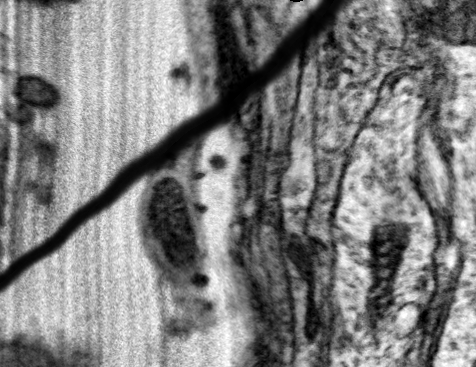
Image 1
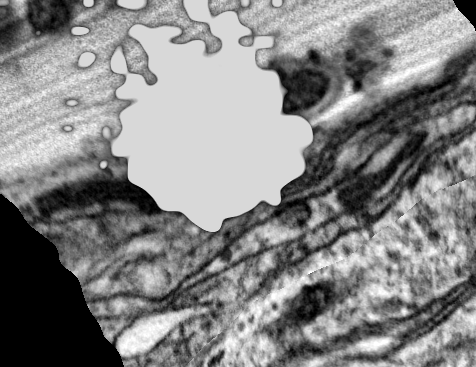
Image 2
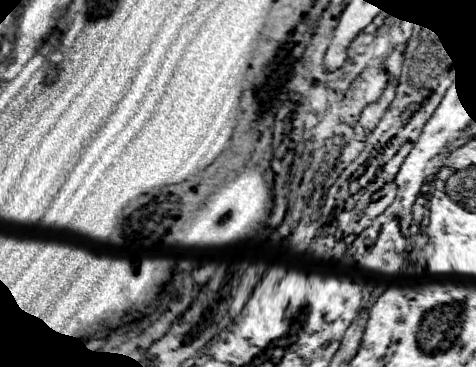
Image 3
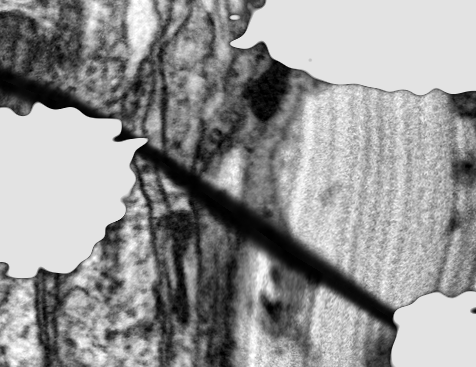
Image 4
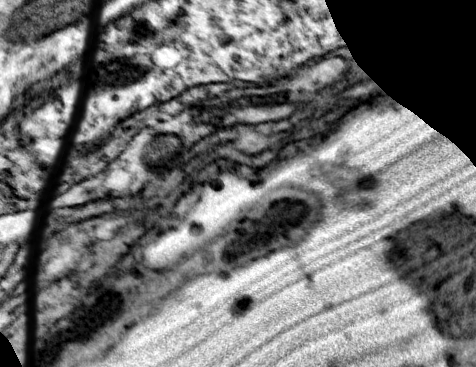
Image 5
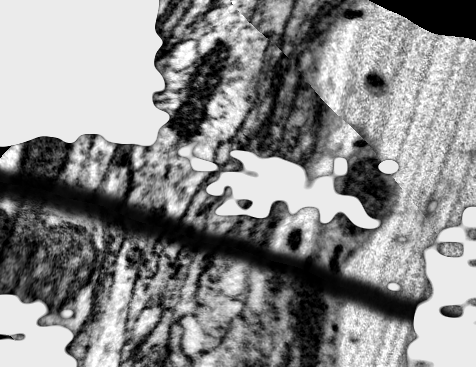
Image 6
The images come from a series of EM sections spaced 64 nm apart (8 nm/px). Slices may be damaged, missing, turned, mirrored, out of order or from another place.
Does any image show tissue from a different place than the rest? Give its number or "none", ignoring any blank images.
none

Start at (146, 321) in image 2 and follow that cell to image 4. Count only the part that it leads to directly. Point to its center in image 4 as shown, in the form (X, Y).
(142, 28)

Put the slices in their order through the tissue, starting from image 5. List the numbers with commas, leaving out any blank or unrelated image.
5, 2, 4, 1, 6, 3

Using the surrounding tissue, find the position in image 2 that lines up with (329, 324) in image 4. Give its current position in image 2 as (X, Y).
(328, 20)

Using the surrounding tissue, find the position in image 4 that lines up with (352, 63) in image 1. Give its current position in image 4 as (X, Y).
(111, 108)

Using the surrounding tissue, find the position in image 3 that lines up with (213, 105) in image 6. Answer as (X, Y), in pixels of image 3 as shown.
(270, 333)

